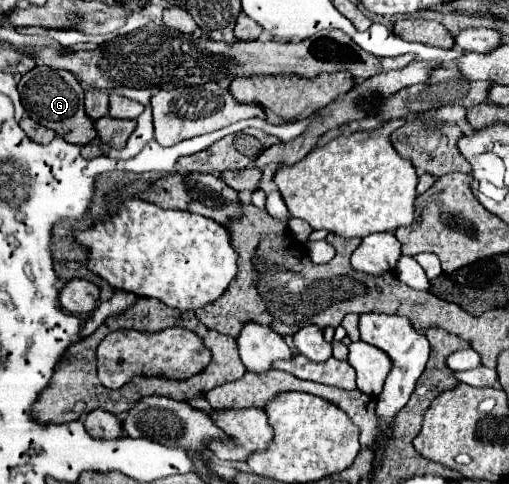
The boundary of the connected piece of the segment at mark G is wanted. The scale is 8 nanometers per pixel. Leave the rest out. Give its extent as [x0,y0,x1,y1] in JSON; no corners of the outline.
[17,66,97,144]

